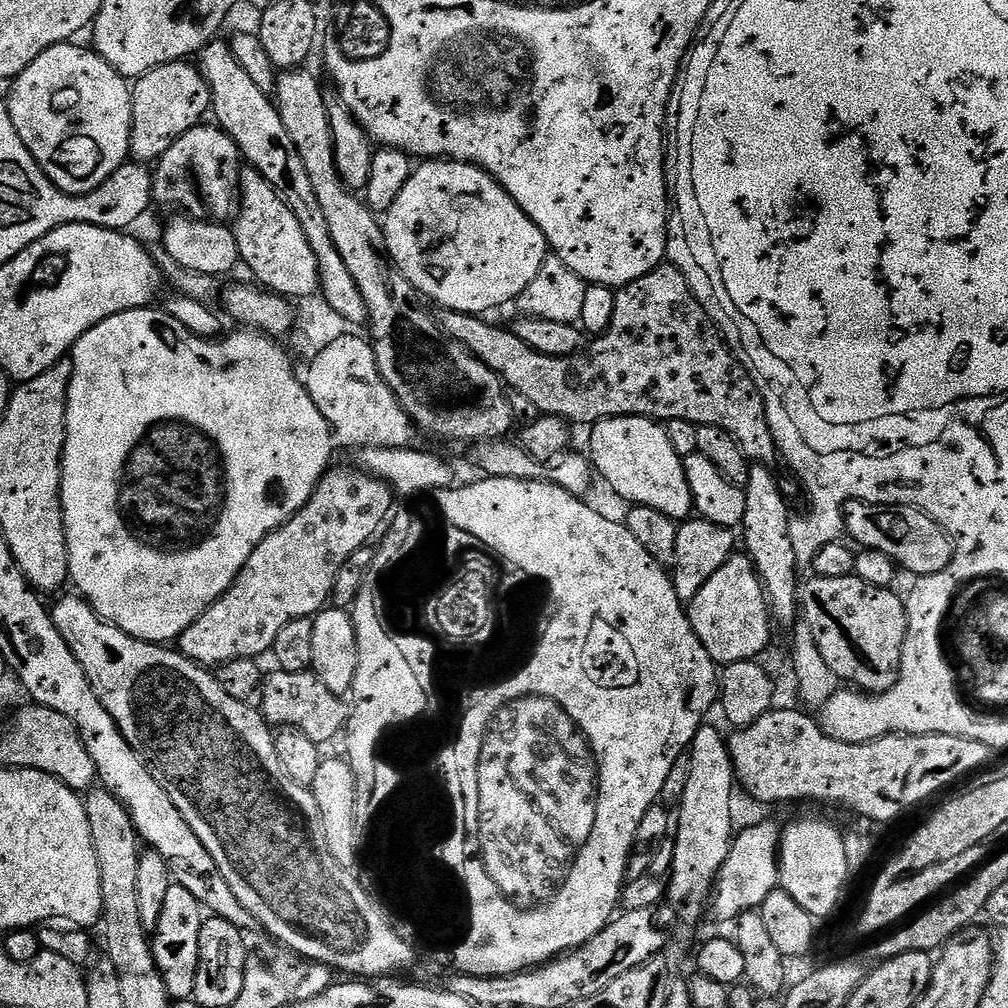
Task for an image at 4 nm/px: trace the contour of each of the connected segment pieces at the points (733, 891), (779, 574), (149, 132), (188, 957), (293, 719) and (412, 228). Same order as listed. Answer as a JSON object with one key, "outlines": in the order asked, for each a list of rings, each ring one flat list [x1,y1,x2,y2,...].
{"outlines":[[[772,820,752,824,735,833,732,849,716,876,714,895,710,900,710,912,720,920,734,922,744,912,759,909,780,882,780,833,781,825]],[[753,463,750,467,750,482,746,482,746,518,742,525,742,544,747,556,764,583,768,606,777,625,795,625,798,619,798,569,794,558,794,542,790,542,790,526,793,517,788,516,788,504,772,474,771,467]],[[195,63,163,64,139,77,132,88,131,159,136,162,159,160,170,146,174,146,177,138,197,127,209,115,211,107,212,91]],[[172,883,170,890,166,890,166,902,158,917,158,926,151,933,150,939,156,965,160,967,162,974,162,982,166,982,166,990,173,1001,191,1000,194,994,196,975,200,969,198,934,202,934,205,919,202,905,196,901,194,894,190,894,186,886]],[[272,670,272,673,269,671,264,677,264,683,260,690,258,708,270,725,275,726,277,729,301,728,306,735,314,738,314,742,321,746,327,745,327,740,334,739,339,732,341,735,347,729,350,715,350,708,345,697,336,696,334,690,326,690,322,678,318,678,316,673,311,670,307,672]],[[428,158,417,163,412,170,412,176,402,186,402,194,394,198,394,206,390,206,382,220,384,230,384,246,387,255,393,265,406,279,416,288,421,297,433,300,433,305,449,308,455,312,471,312,473,314,488,314,491,308,500,308,503,304,511,305,534,282,534,274,542,270,542,262,550,255,550,249,546,238,542,234,540,227,520,209,518,202,506,194,506,190,496,181,492,175,477,164,470,164,462,160,450,160,447,158]]]}

